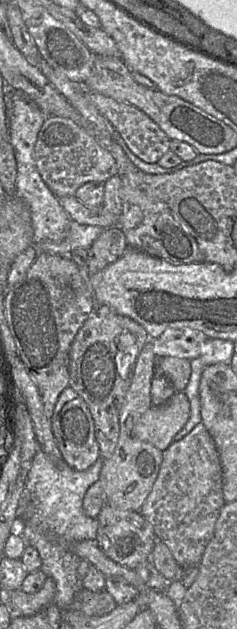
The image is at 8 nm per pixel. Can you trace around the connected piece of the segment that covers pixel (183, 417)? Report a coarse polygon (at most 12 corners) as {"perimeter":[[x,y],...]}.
{"perimeter":[[176,392],[151,406],[133,433],[164,451],[190,416],[190,402]]}

